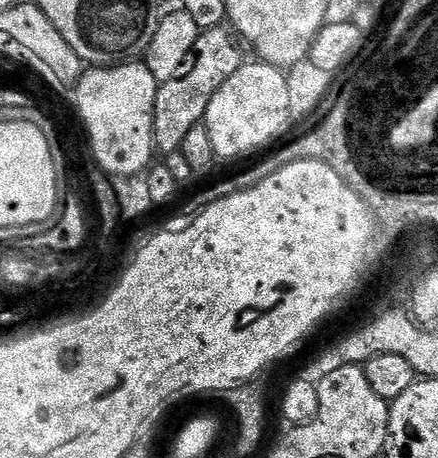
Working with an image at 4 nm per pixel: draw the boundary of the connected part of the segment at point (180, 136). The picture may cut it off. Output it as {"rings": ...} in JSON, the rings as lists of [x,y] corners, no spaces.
{"rings":[[[229,26],[207,27],[199,30],[198,42],[202,45],[206,43],[206,79],[194,79],[198,71],[190,65],[174,79],[161,84],[156,93],[154,146],[163,156],[182,150],[184,137],[188,137],[188,133],[192,133],[192,129],[196,129],[205,120],[206,107],[212,105],[212,97],[216,97],[220,85],[224,85],[224,81],[228,81],[232,73],[240,70],[244,62],[242,51],[238,48],[239,40]]]}

